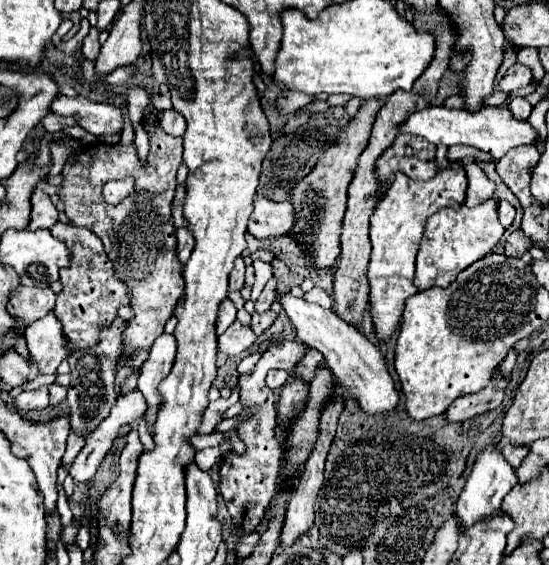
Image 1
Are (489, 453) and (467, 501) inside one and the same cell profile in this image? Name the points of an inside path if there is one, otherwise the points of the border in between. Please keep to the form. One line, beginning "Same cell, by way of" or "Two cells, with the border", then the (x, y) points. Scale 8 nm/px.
Same cell, by way of (484, 478)

